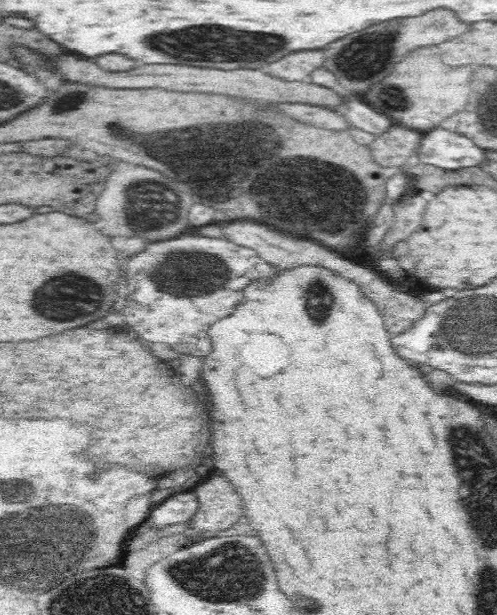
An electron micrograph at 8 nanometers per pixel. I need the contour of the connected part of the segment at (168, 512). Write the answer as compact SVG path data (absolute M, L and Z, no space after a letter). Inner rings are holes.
M192 490L174 494L153 506L146 520L153 528L175 525L189 519L195 513L197 504Z

